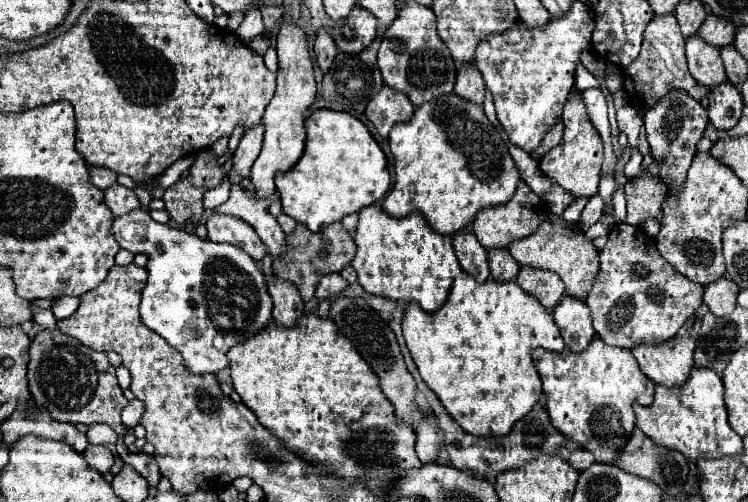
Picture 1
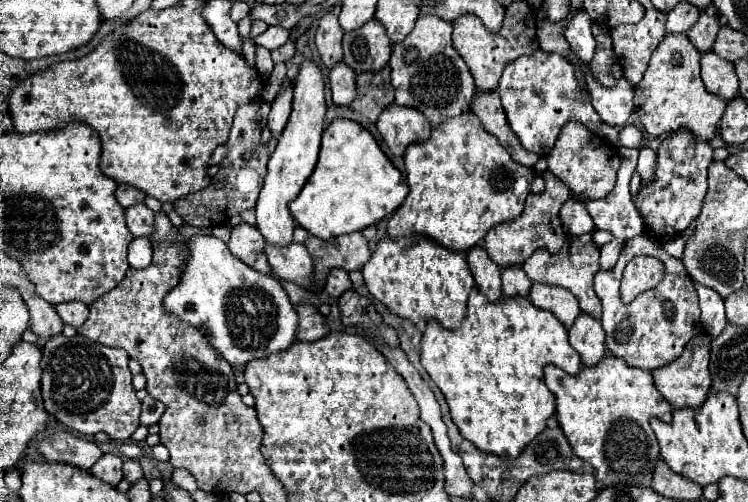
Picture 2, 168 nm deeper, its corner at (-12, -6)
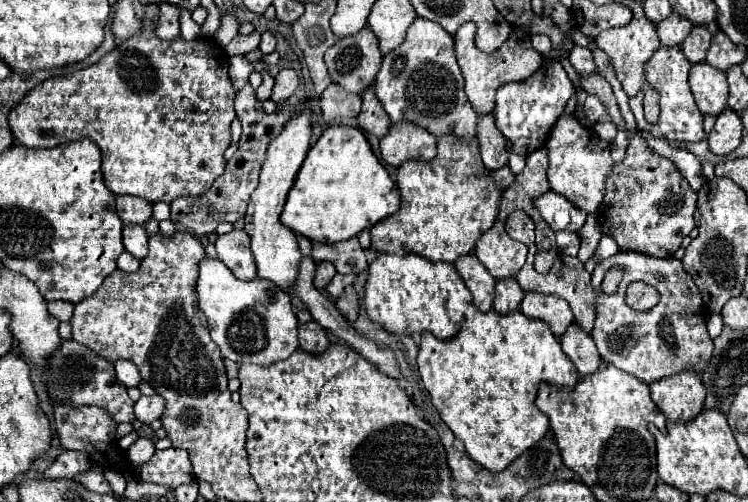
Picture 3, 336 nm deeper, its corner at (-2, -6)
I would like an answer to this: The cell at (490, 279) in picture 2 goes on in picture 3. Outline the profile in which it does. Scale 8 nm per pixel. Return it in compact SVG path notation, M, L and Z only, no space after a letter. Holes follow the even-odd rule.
M464 255L454 263L456 271L464 279L466 287L470 289L474 297L474 305L480 311L490 311L492 309L492 299L494 299L494 285L496 279L486 271L486 267L474 257L474 255Z

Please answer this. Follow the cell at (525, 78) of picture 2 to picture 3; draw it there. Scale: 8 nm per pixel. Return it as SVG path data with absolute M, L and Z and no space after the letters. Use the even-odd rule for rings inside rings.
M546 61L530 79L522 83L506 83L496 91L496 127L512 145L512 153L530 155L544 145L552 125L562 115L570 97L574 97L576 87L568 79L564 67L558 61Z

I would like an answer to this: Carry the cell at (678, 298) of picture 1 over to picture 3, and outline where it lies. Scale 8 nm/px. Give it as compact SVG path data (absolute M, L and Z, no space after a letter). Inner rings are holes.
M634 251L616 253L616 255L612 255L612 257L608 257L608 259L604 259L602 263L596 265L596 269L592 273L592 287L599 293L596 301L596 319L594 329L592 329L592 337L596 341L596 347L600 351L602 361L634 375L636 379L640 379L642 383L648 383L648 385L658 381L658 379L682 373L682 371L694 371L698 375L702 375L706 371L708 361L710 361L712 351L714 351L714 343L712 343L712 339L706 331L706 311L702 307L700 291L694 285L694 281L690 279L690 275L684 271L680 259L674 259L674 257L660 259L660 257L650 257L650 255L638 255ZM612 267L620 267L624 271L623 279L614 294L610 296L601 295L604 275ZM632 281L644 281L648 285L654 285L660 291L660 303L656 307L652 307L650 311L644 311L644 313L630 309L625 303L625 298L626 287Z

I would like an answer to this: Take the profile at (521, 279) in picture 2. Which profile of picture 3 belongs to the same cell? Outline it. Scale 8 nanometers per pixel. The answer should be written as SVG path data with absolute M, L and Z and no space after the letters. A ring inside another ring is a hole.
M502 279L496 283L496 297L494 297L494 311L500 315L518 311L522 303L524 291L518 287L516 279Z

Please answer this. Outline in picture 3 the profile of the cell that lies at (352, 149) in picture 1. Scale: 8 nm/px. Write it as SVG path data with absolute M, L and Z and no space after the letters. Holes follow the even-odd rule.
M336 125L328 127L308 151L280 219L296 235L312 241L346 241L394 215L398 207L396 183L372 153L364 133L348 125Z

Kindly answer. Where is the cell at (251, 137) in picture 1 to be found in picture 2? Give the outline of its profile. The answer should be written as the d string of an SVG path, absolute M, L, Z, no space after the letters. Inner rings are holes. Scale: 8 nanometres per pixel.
M290 89L282 95L276 95L270 115L268 115L268 129L272 133L272 139L278 139L278 135L282 133L282 129L288 121L288 115L290 115L290 107L292 107L292 91Z

